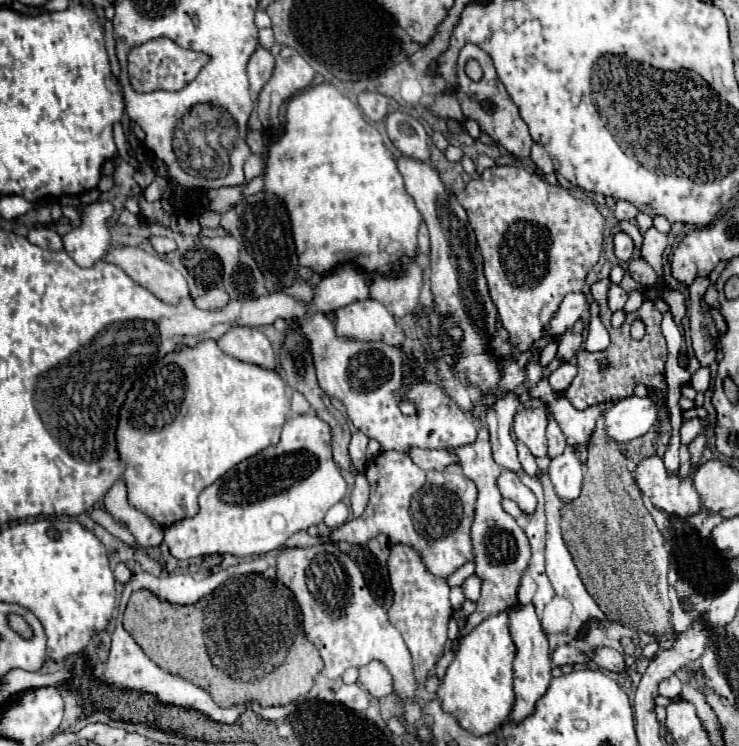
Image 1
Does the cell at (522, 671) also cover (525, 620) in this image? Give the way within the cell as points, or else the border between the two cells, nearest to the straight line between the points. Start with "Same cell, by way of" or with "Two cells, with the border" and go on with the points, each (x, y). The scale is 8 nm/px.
Same cell, by way of (527, 645)

